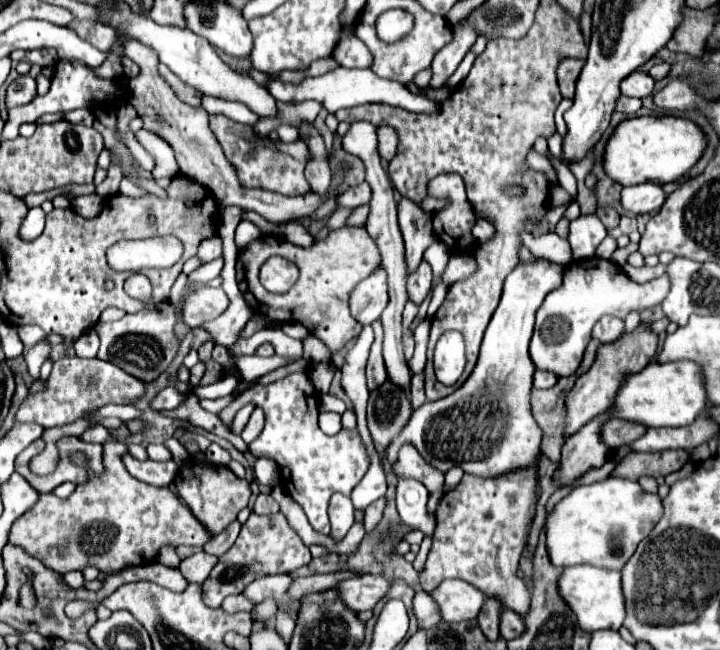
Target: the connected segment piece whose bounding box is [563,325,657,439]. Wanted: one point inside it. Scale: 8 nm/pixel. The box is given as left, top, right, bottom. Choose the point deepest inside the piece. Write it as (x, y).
(594, 393)

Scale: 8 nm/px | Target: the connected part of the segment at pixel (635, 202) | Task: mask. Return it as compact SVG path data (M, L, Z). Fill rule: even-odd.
M643 183L623 187L621 205L633 213L651 213L659 211L667 199L667 193L659 183Z

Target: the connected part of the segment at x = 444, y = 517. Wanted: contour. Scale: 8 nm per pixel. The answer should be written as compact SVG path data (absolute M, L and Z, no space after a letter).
M531 469L517 471L511 475L501 475L499 479L479 479L475 475L463 475L461 483L443 495L443 503L439 503L437 511L437 529L433 535L433 545L425 563L425 571L421 573L421 587L429 593L435 591L447 579L463 579L475 587L479 587L487 597L497 599L505 609L515 611L523 619L529 613L531 595L527 591L527 583L515 575L519 567L519 557L525 547L527 529L531 523L531 515L535 511L535 473Z

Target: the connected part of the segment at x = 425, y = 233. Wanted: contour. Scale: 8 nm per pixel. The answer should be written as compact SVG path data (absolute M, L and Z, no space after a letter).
M401 199L399 227L405 239L405 263L407 263L407 277L409 277L423 261L423 251L435 241L431 215L425 215L417 203L409 199Z

